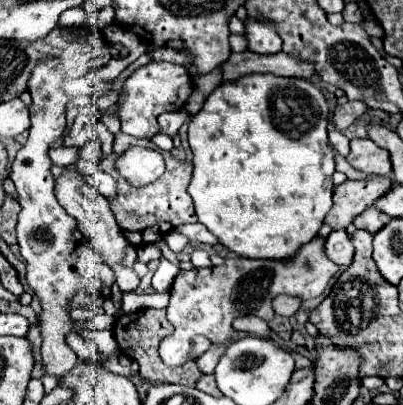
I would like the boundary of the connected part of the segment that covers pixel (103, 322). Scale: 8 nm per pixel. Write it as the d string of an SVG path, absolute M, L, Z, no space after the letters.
M97 315L97 317L93 317L87 323L75 323L75 325L77 327L83 327L83 329L95 331L95 329L111 329L113 323L115 323L115 317L111 317L111 315Z

